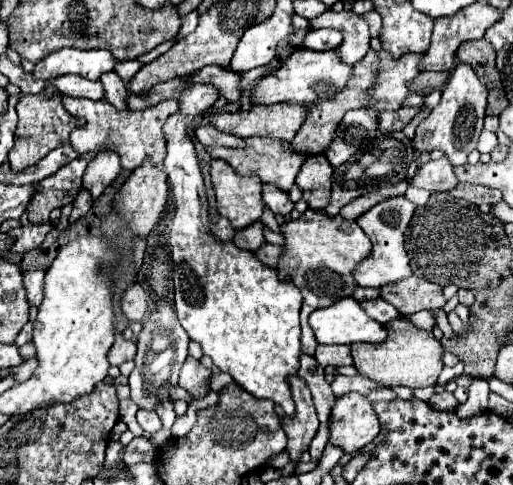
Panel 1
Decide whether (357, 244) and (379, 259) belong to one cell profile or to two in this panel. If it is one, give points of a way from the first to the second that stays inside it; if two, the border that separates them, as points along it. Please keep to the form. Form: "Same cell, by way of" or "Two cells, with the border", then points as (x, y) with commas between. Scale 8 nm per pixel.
Two cells, with the border (356, 221), (372, 243), (370, 257), (366, 258), (366, 261), (362, 262), (354, 272), (359, 287)

